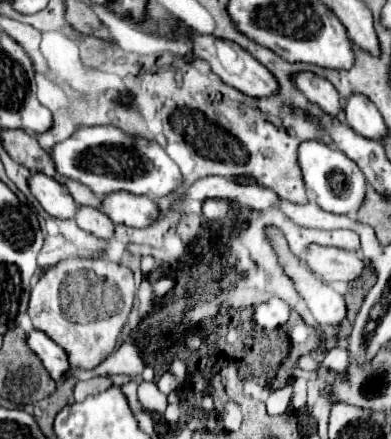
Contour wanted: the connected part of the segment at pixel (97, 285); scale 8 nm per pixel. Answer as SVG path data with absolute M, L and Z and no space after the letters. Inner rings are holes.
M67 258L47 270L35 284L29 302L29 316L37 330L43 330L67 352L71 366L91 370L113 354L115 344L127 326L133 302L135 282L129 268L93 258ZM69 302L85 302L85 306L81 306L81 314L73 314L73 310L69 310ZM89 302L113 302L113 310L109 310L105 318L85 318L85 314L89 314Z

